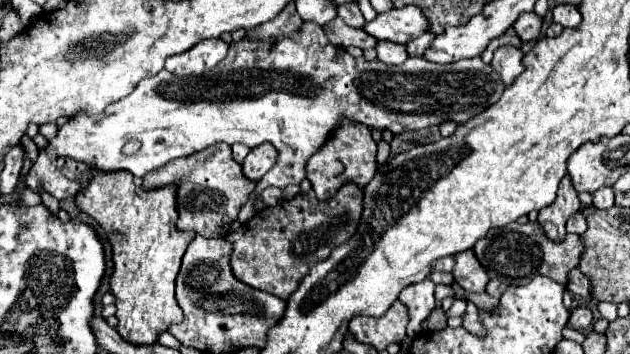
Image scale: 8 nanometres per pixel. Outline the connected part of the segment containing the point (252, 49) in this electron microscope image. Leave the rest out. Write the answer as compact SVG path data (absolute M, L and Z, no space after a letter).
M303 22L301 30L291 34L291 38L281 36L253 40L245 36L239 42L231 42L227 56L217 66L213 66L213 70L201 76L179 78L167 70L161 70L159 74L141 80L127 98L109 104L105 112L97 116L79 114L77 118L71 118L65 126L57 130L55 138L49 138L47 146L39 150L37 160L25 176L25 186L33 192L49 192L59 202L77 196L91 180L91 172L85 172L77 180L65 178L55 166L57 158L61 156L83 160L99 172L127 170L133 176L145 176L149 170L161 168L175 158L197 154L219 142L225 142L229 146L245 144L247 148L257 148L259 144L269 142L279 152L277 164L257 183L248 202L241 208L238 219L244 224L255 215L253 207L256 196L265 188L285 188L289 184L301 184L301 180L307 176L307 160L331 138L331 134L341 126L345 118L361 122L371 130L389 130L393 134L423 130L433 124L439 126L447 120L463 124L495 104L501 98L503 88L505 86L501 76L489 64L485 64L481 56L451 64L433 64L423 58L407 58L401 66L389 66L379 60L367 62L363 58L353 58L343 48L335 48L327 40L319 24Z

